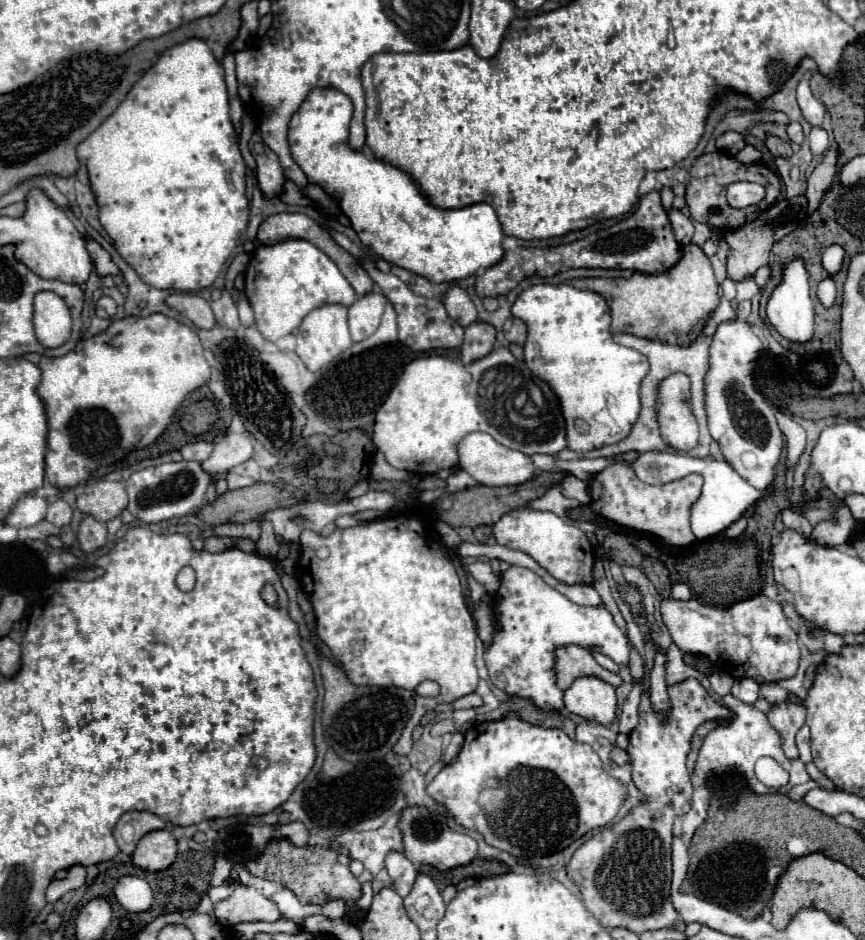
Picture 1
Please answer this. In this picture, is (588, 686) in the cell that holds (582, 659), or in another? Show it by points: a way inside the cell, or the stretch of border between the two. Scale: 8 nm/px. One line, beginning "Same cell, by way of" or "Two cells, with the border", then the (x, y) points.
Two cells, with the border (564, 692), (571, 687), (575, 679), (586, 676), (598, 677), (616, 688)

